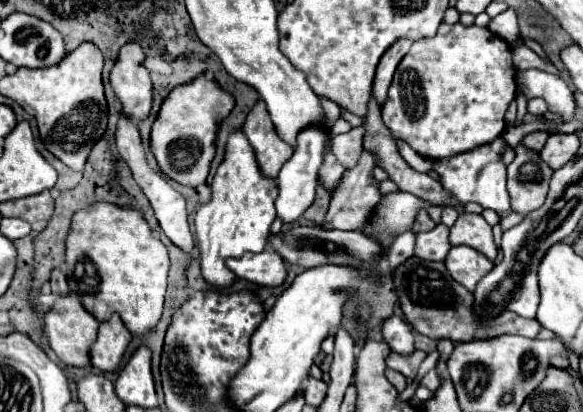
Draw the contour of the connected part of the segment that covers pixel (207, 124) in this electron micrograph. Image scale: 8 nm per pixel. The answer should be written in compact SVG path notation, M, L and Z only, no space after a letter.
M197 77L191 83L177 85L163 101L151 129L151 153L159 169L173 181L189 187L203 185L215 155L217 125L229 115L235 101L215 81Z

